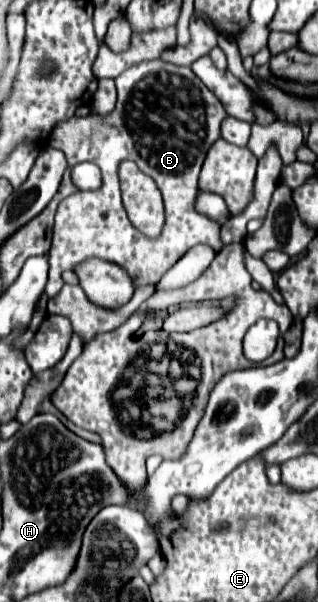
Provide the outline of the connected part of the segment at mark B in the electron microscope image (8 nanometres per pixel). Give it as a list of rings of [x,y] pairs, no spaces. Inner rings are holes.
[[[144,60],[134,64],[116,76],[114,82],[118,102],[110,118],[72,116],[56,124],[50,132],[48,144],[62,150],[68,164],[94,162],[102,170],[104,184],[100,190],[86,190],[68,196],[58,206],[54,242],[50,250],[50,274],[44,288],[48,298],[58,294],[64,286],[62,272],[74,270],[88,258],[120,264],[124,270],[134,274],[136,286],[142,286],[158,282],[162,274],[196,244],[222,248],[218,242],[220,224],[196,210],[196,198],[200,192],[198,174],[204,156],[220,138],[220,126],[224,118],[228,118],[224,106],[190,68],[162,60]],[[114,126],[120,132],[112,132],[114,138],[110,138],[110,128]],[[124,160],[136,162],[144,174],[152,176],[164,196],[168,224],[164,226],[164,234],[154,242],[142,238],[124,212],[118,178],[118,168]]]

